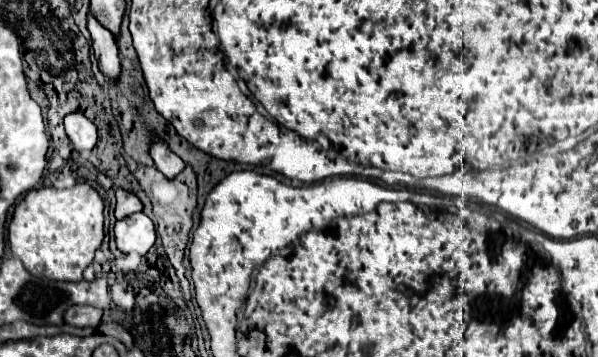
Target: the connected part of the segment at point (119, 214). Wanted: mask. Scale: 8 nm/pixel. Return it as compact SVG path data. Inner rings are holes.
M118 188L116 190L116 220L122 220L124 216L130 216L132 212L142 210L142 202L136 198L136 194Z

